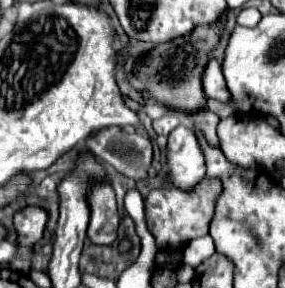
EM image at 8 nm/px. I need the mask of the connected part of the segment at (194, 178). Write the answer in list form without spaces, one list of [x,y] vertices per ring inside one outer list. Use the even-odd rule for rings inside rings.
[[[178,125],[168,135],[166,151],[166,177],[168,181],[184,191],[192,193],[206,175],[204,155],[200,155],[200,145],[188,127]]]

